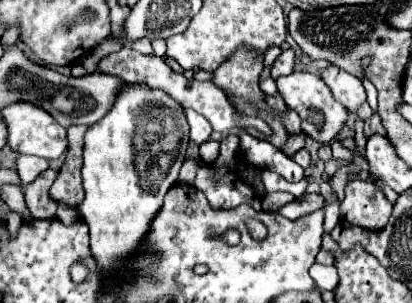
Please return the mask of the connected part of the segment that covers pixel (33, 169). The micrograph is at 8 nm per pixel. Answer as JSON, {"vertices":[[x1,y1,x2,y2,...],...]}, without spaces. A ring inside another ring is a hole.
{"vertices":[[20,156,18,158,18,170,20,170,20,178,24,180,24,186,28,186,42,170,46,170,46,160,40,158,32,158,32,156]]}

